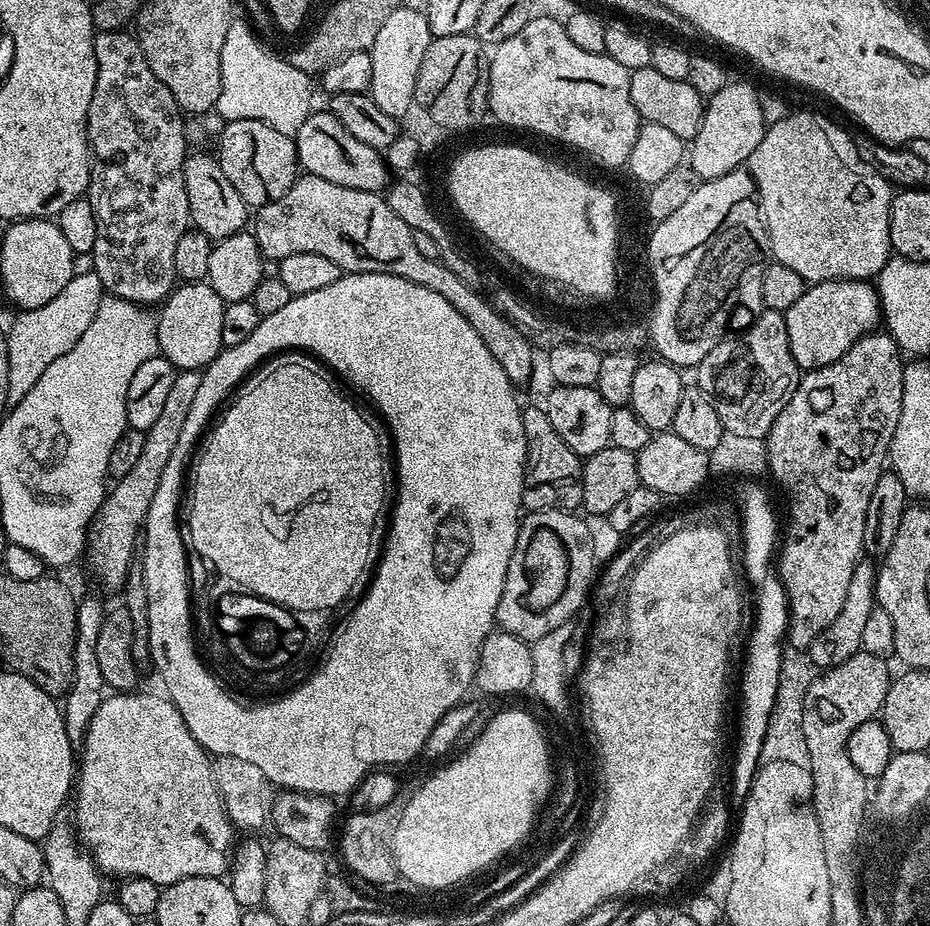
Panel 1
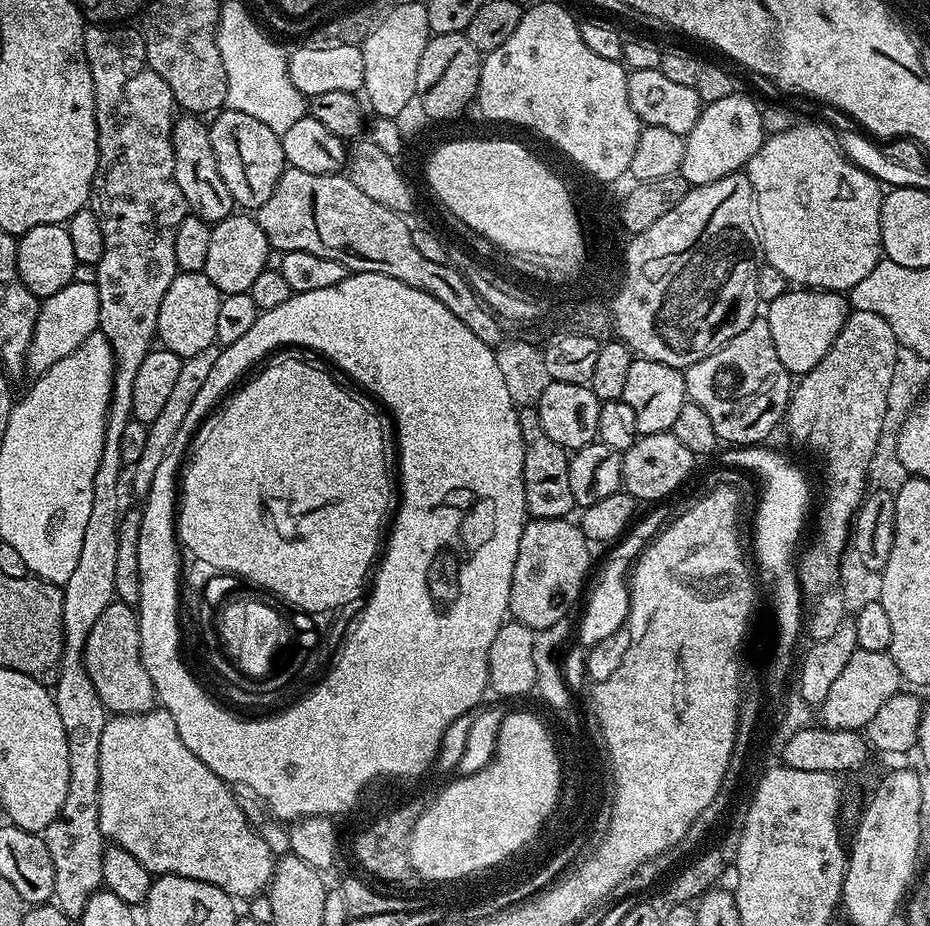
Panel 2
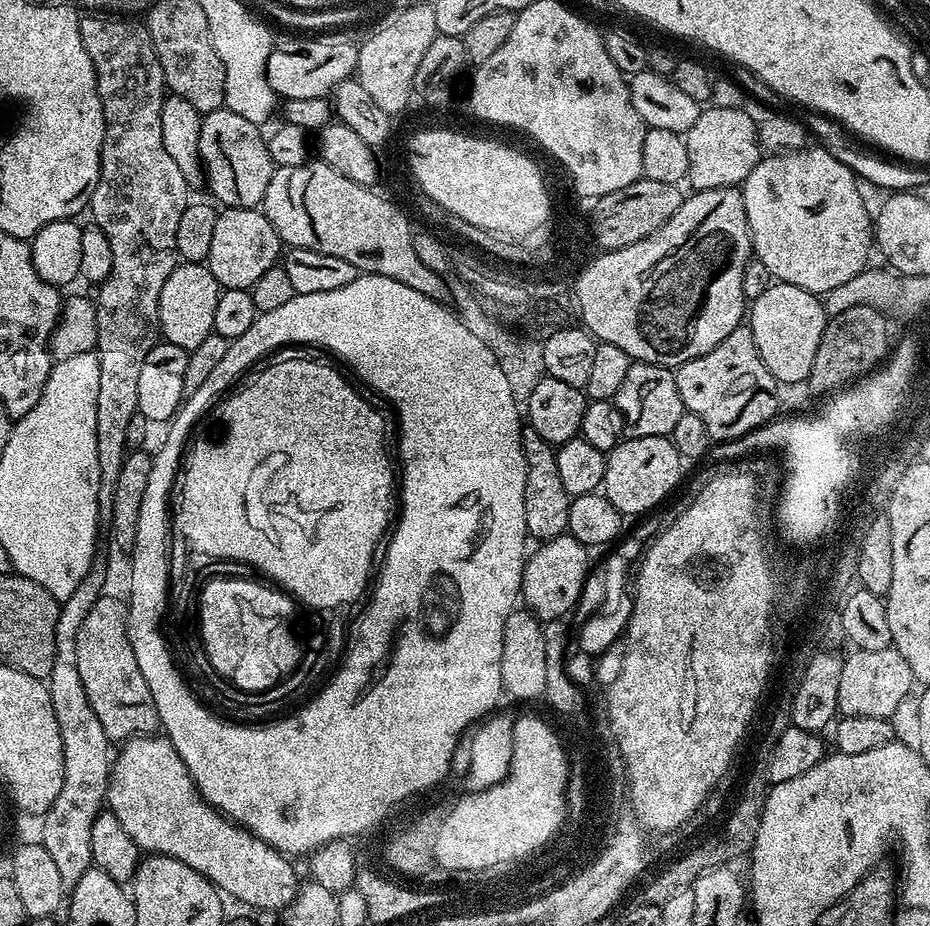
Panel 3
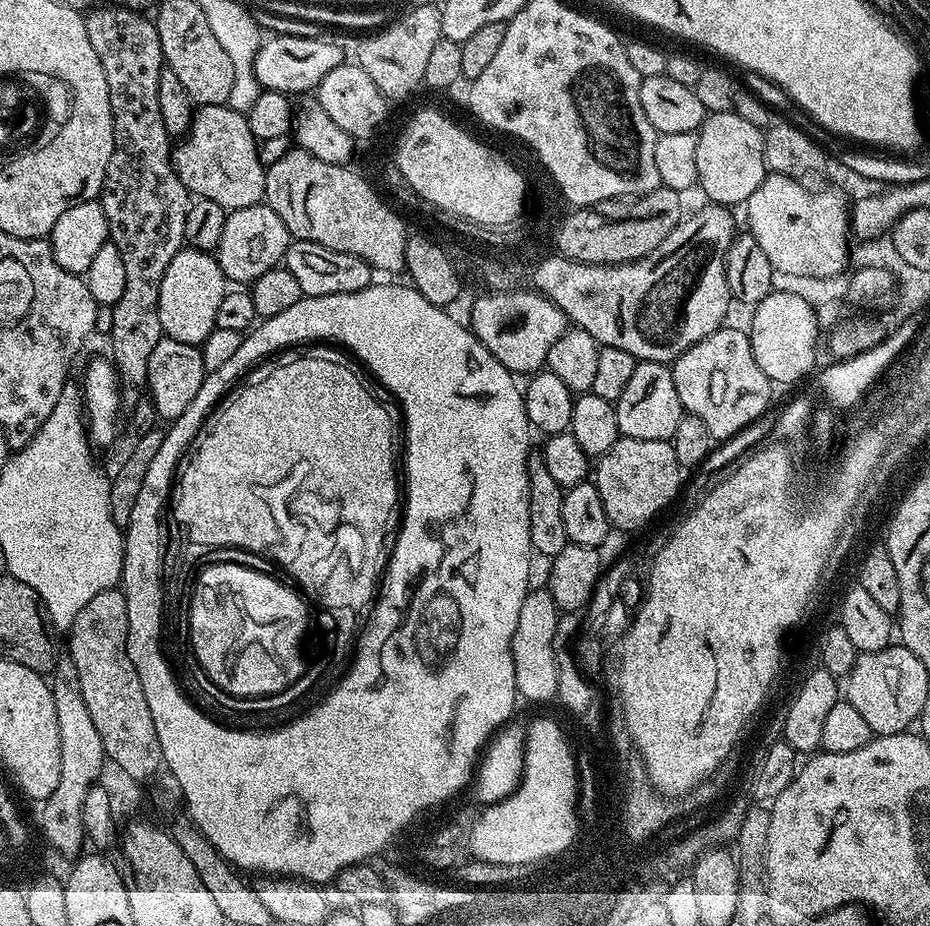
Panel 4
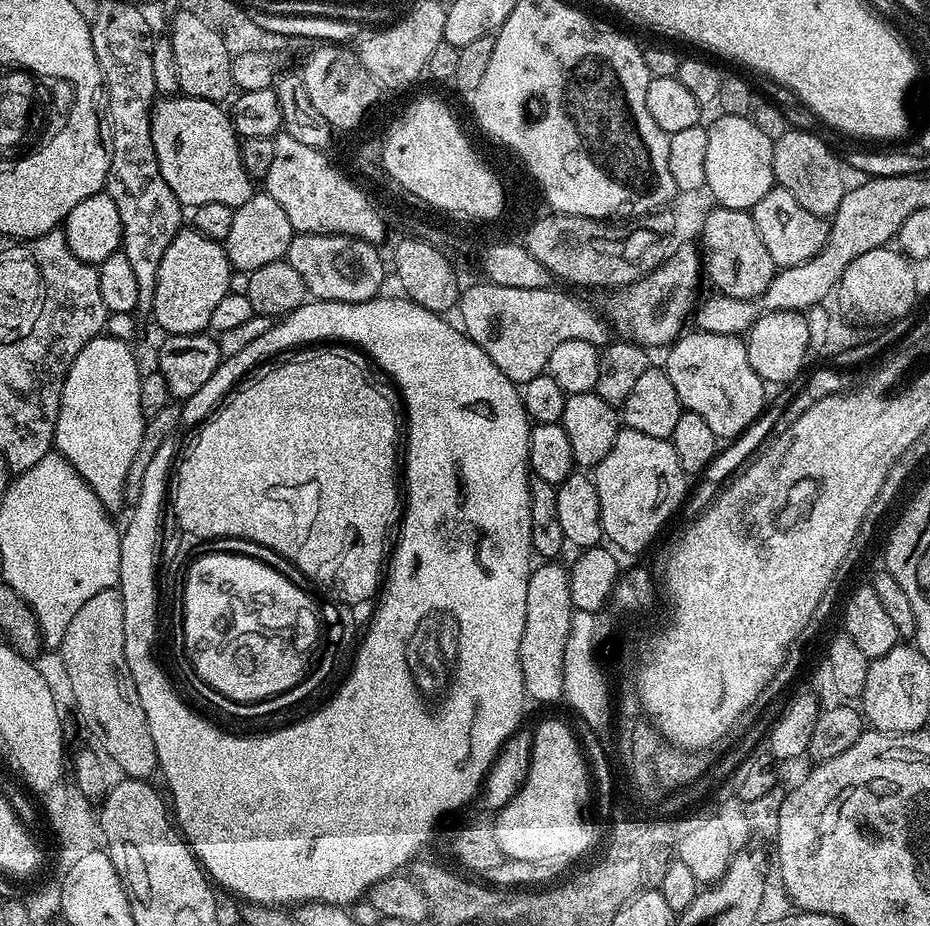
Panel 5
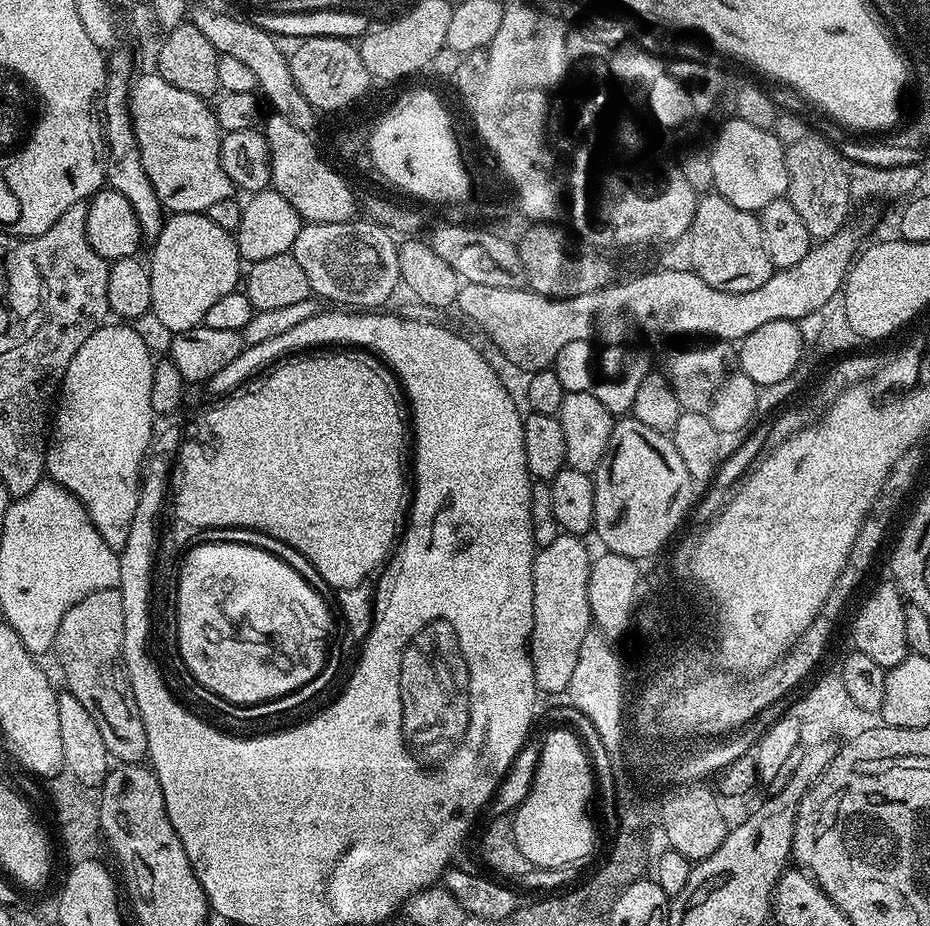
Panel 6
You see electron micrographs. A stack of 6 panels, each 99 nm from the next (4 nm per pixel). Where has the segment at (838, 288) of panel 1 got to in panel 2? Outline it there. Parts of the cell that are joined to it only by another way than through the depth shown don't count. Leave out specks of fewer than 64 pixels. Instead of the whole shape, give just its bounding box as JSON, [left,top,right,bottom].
[766,290,850,378]

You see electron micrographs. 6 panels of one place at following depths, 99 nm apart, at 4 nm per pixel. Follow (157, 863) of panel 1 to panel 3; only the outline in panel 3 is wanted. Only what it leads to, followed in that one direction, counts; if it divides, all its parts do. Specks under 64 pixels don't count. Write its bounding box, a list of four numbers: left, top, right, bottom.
[107,734,298,910]

